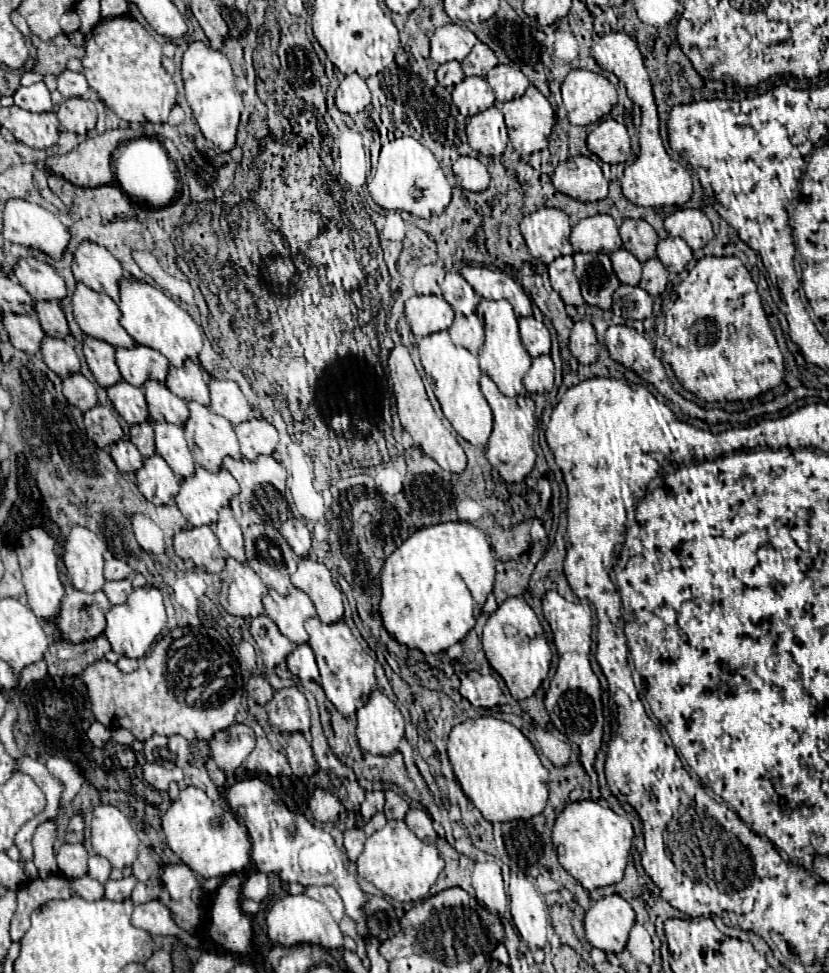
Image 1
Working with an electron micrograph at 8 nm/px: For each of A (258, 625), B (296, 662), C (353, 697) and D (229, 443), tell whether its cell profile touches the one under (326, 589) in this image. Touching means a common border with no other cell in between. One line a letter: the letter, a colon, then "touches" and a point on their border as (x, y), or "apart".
A: apart
B: apart
C: touches (325, 622)
D: apart

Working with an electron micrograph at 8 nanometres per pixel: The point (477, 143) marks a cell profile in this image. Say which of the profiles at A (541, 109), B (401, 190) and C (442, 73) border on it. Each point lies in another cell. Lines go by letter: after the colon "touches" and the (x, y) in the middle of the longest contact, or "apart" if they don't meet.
A: touches (502, 114)
B: apart
C: apart

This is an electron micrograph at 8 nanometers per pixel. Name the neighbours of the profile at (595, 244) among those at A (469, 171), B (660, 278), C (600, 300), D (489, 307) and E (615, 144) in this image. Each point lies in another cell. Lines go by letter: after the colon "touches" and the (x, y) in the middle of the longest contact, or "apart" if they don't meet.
A: apart
B: apart
C: touches (592, 252)
D: apart
E: apart

